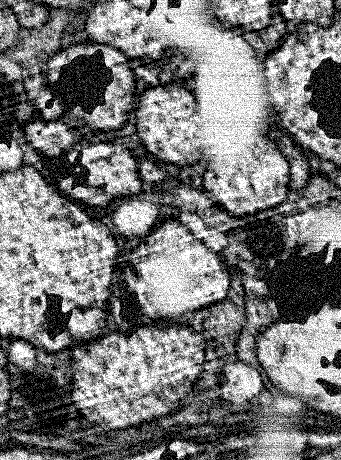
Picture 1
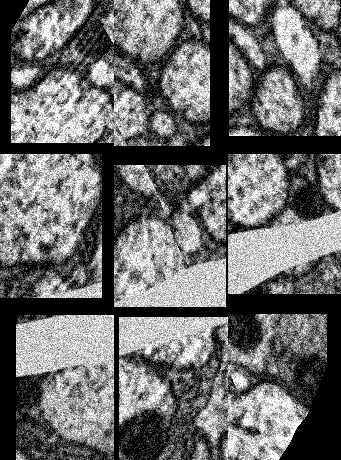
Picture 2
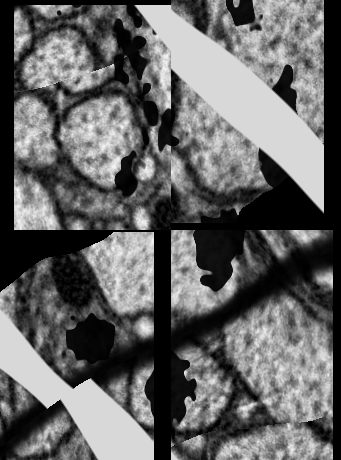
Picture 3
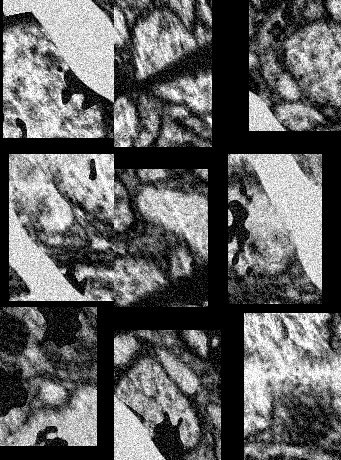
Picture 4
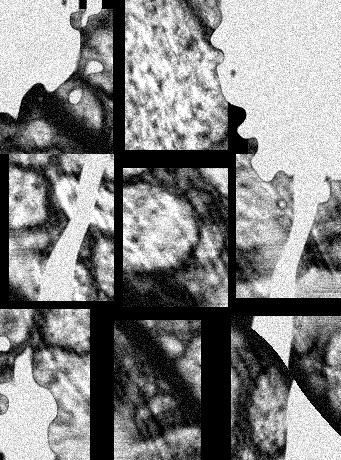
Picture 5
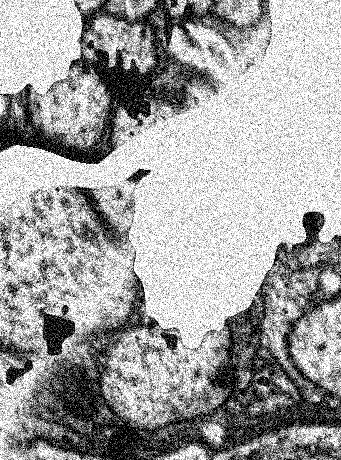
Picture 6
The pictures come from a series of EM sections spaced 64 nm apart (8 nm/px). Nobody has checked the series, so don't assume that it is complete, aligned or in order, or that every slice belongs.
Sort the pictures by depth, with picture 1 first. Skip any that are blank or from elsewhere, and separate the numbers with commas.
1, 4, 3, 6, 5, 2

